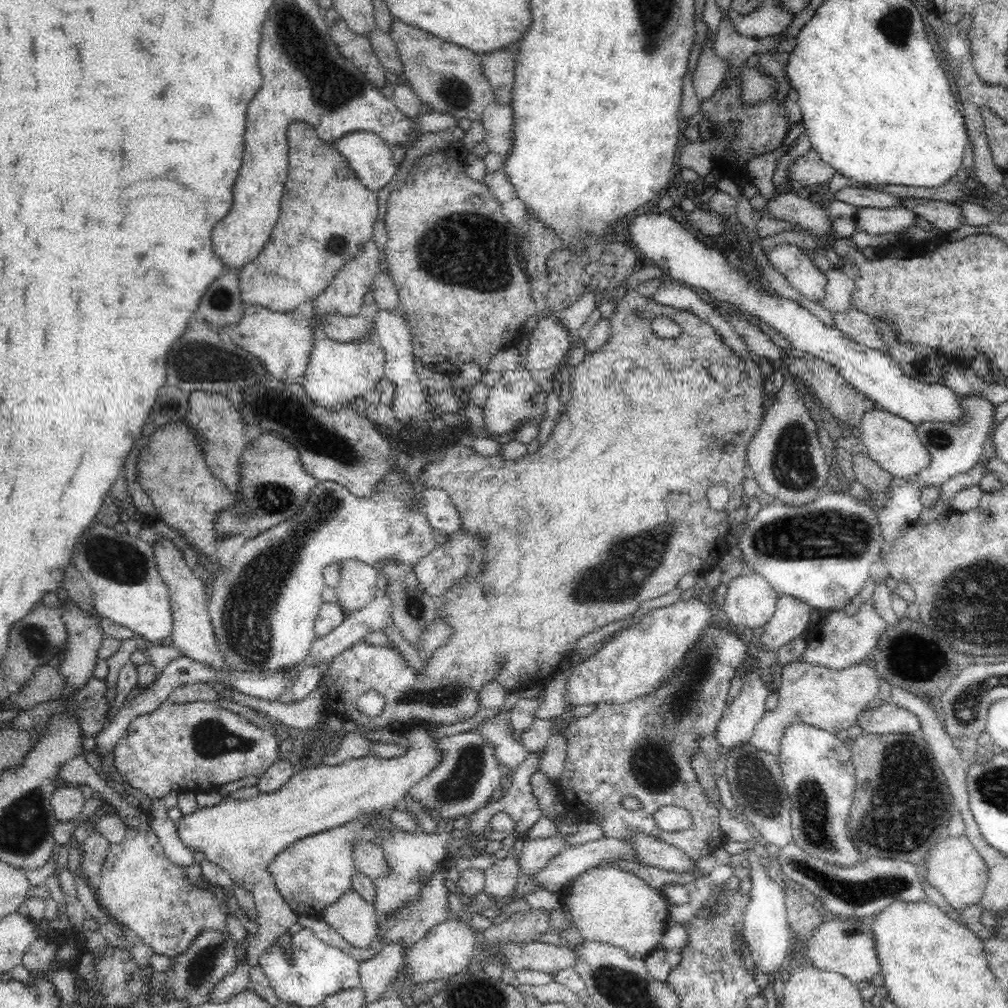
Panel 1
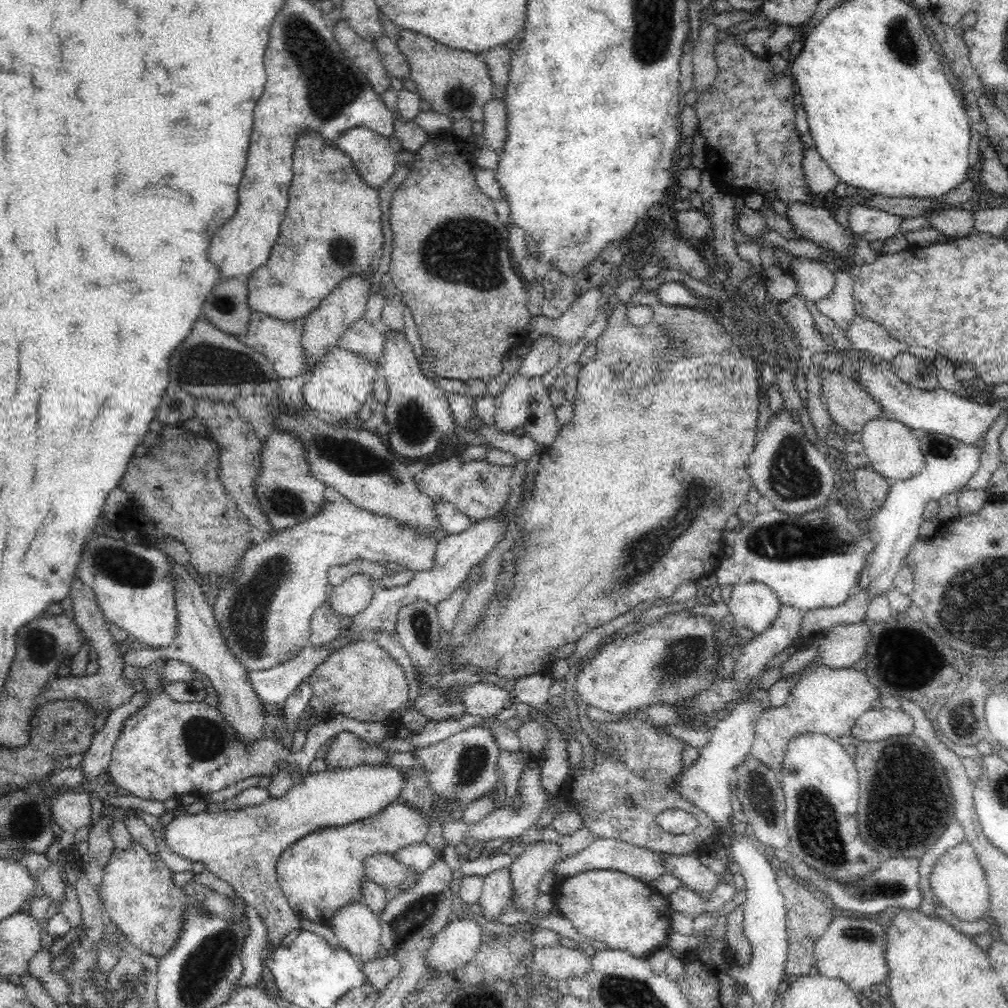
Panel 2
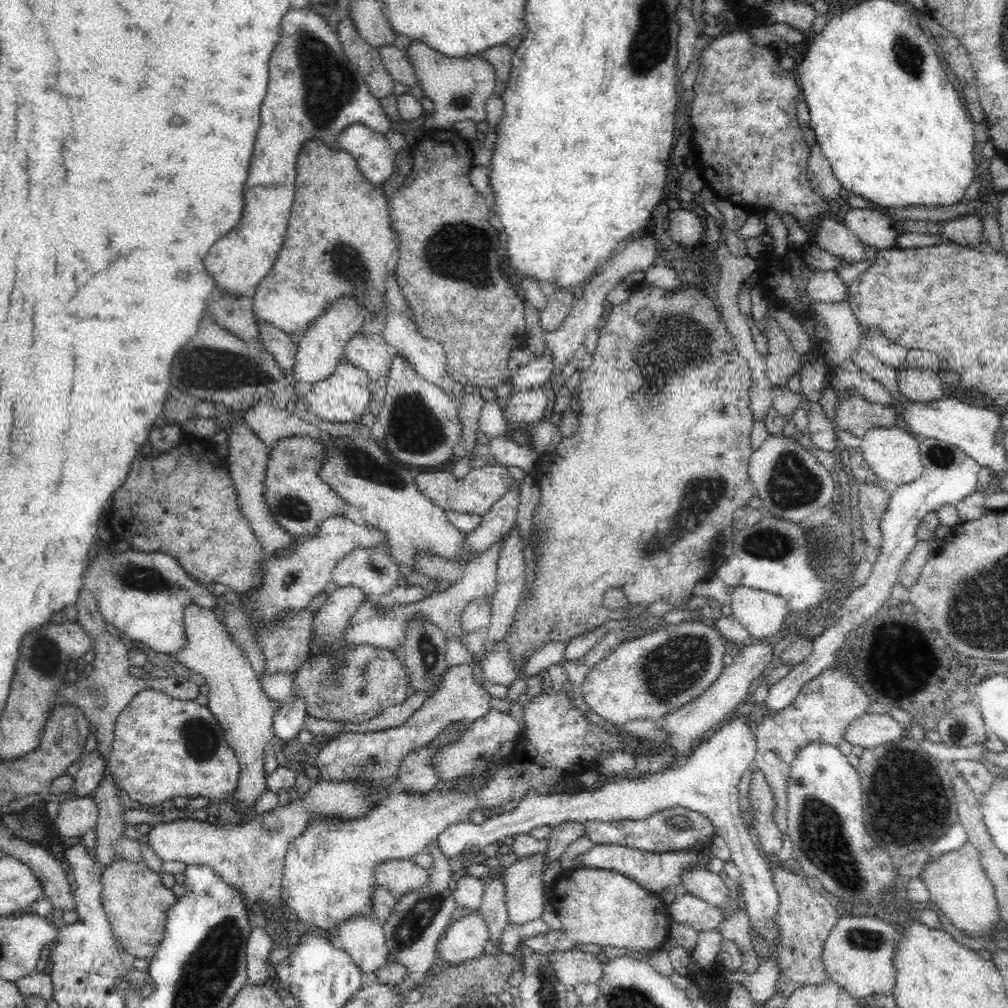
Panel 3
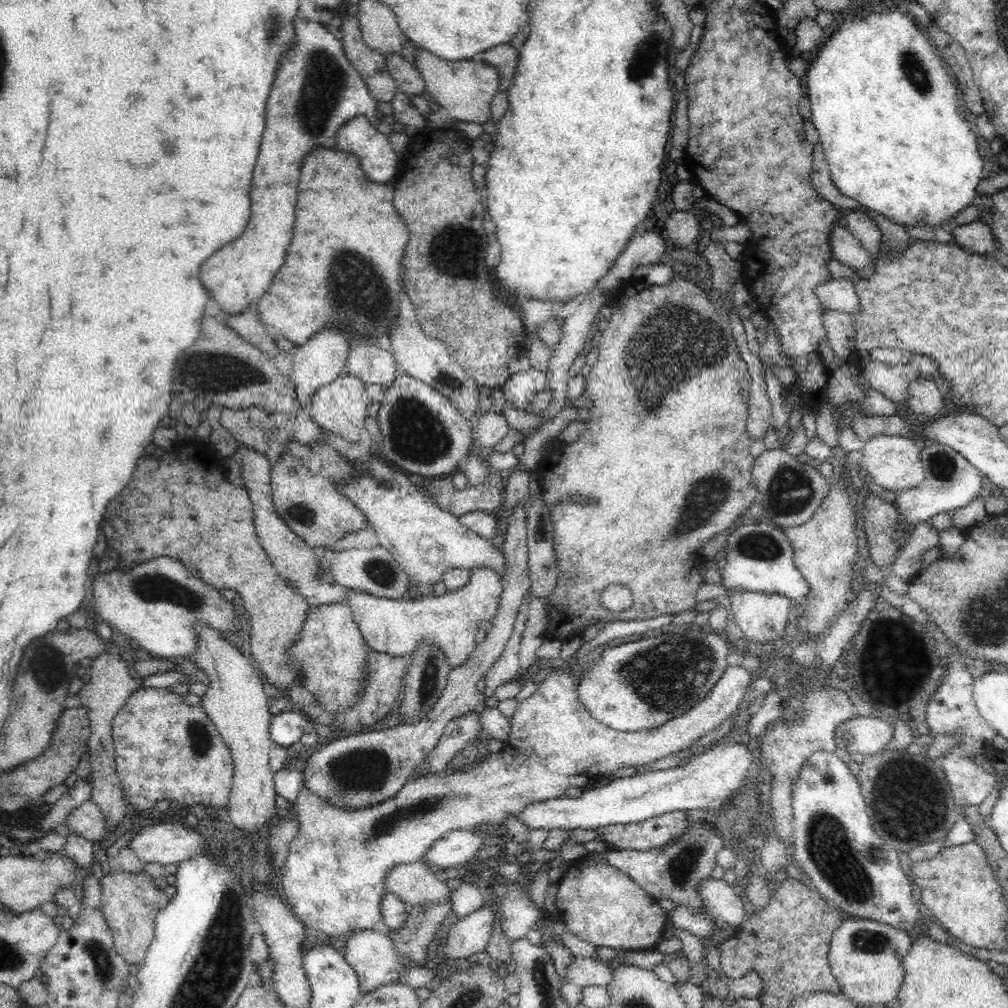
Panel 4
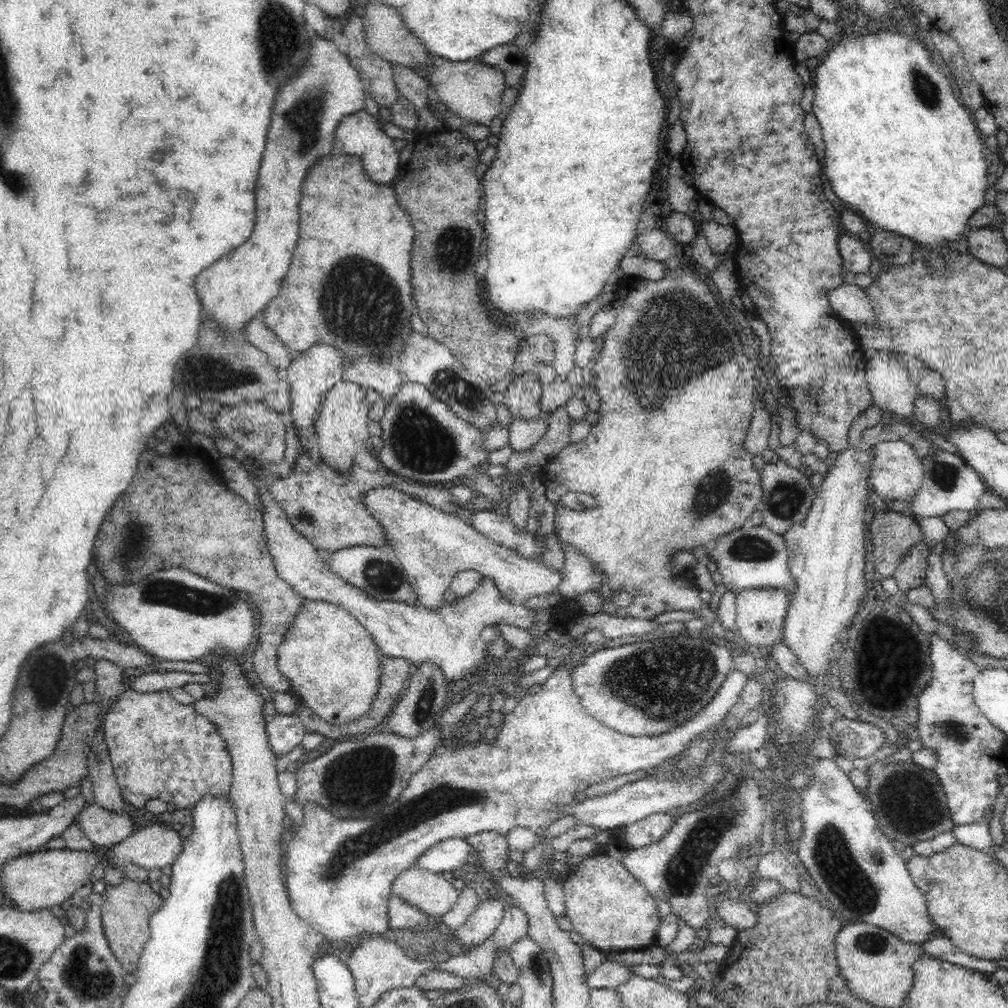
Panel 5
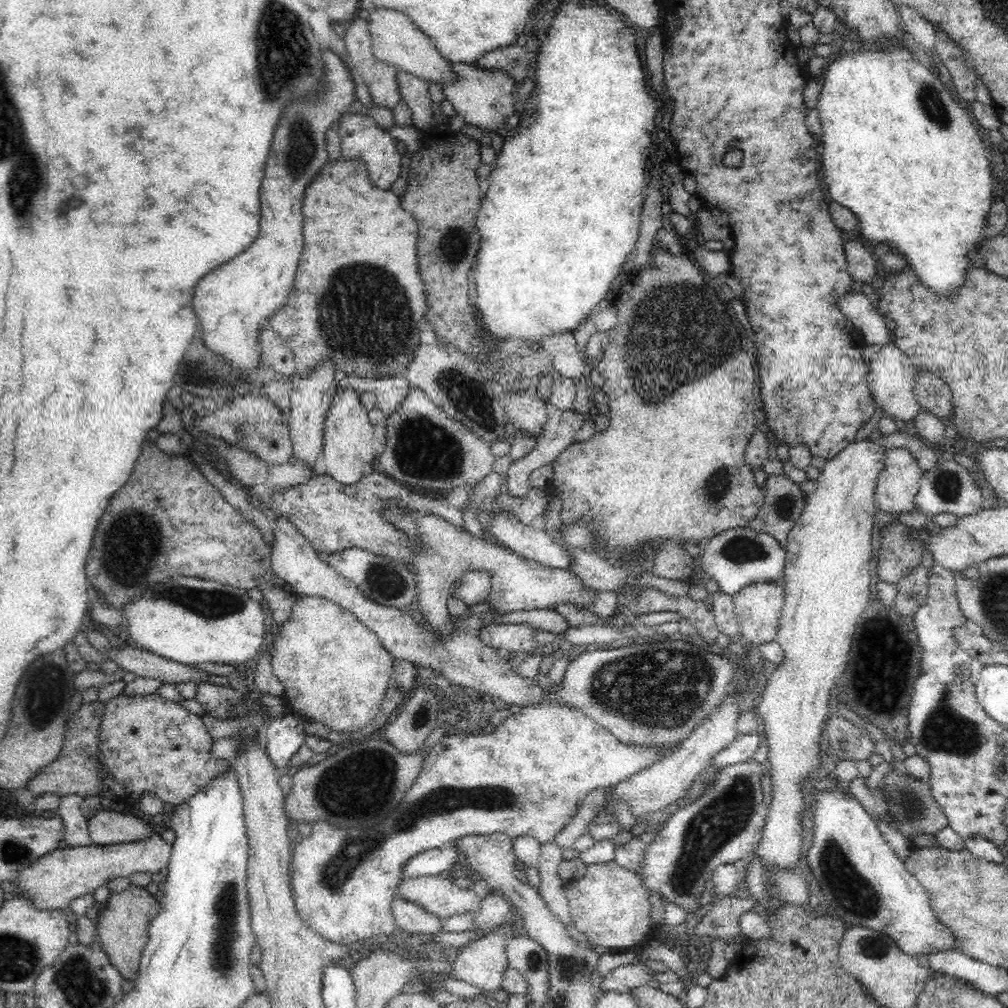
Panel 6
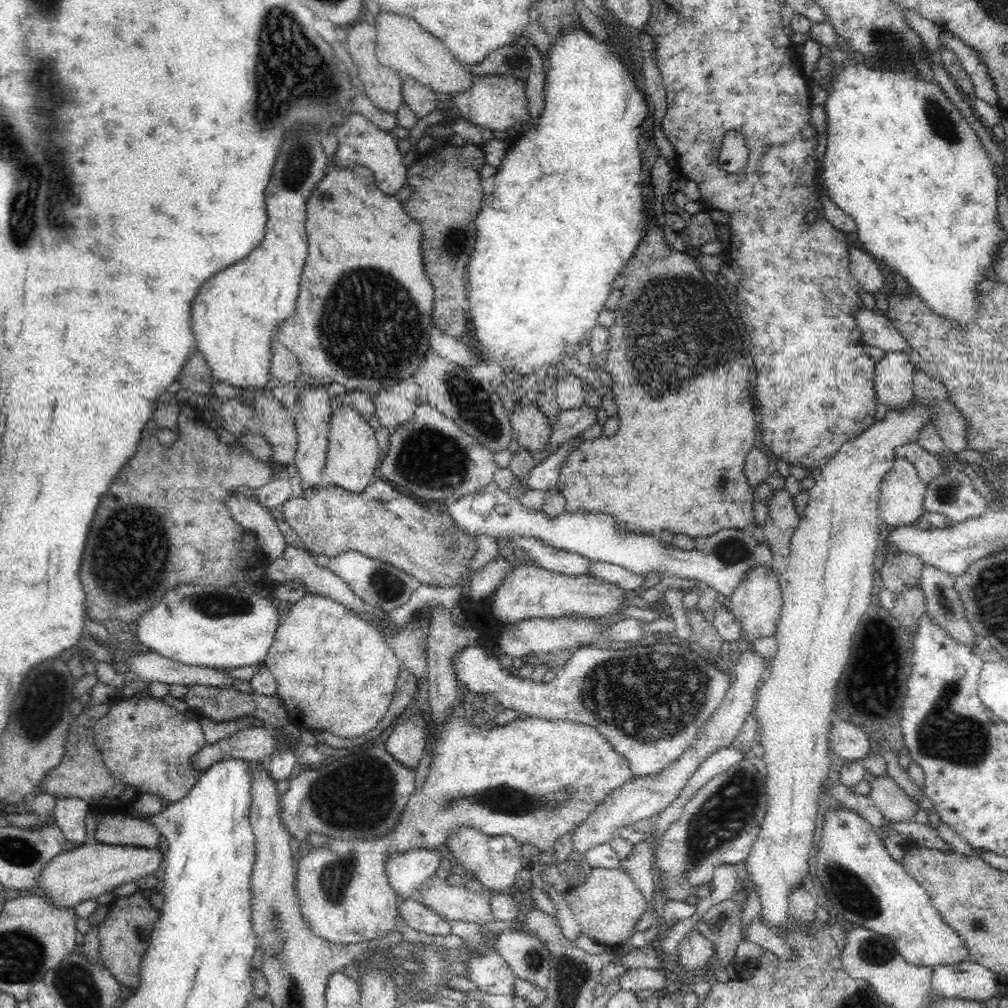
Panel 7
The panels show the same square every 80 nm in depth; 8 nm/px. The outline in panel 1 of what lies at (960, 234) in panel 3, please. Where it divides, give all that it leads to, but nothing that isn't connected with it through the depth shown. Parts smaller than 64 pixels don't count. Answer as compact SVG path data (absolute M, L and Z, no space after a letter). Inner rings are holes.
M903 199L903 204L945 234L958 230L966 223L958 204L930 199Z

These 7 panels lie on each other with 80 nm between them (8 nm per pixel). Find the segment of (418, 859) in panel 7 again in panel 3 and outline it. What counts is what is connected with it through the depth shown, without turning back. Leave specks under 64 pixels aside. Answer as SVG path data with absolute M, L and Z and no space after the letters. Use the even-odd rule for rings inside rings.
M736 717L736 720L719 726L708 742L703 742L686 761L668 770L644 772L636 779L602 782L595 790L582 790L573 795L558 792L554 795L540 795L536 791L528 791L516 806L504 809L499 816L486 818L482 824L476 825L472 821L451 824L438 836L436 845L446 859L457 865L459 856L464 853L479 851L487 844L497 843L501 838L526 834L532 828L540 826L554 828L565 822L585 825L590 821L637 821L674 807L702 813L711 820L717 834L725 840L731 852L731 860L739 868L739 882L743 887L749 926L767 940L778 939L772 921L776 916L778 893L760 847L750 839L738 807L738 787L744 772L754 766L756 751L757 746L750 728Z

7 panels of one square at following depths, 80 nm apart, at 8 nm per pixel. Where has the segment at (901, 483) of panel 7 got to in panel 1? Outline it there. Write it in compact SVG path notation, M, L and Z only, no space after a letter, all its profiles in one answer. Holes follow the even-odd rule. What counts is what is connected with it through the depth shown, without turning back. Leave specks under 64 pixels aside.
M874 408L865 412L860 426L861 436L859 439L868 450L868 457L878 467L888 471L890 478L908 479L924 470L930 462L928 449L920 443L917 435L917 427L908 421L894 416L881 408Z

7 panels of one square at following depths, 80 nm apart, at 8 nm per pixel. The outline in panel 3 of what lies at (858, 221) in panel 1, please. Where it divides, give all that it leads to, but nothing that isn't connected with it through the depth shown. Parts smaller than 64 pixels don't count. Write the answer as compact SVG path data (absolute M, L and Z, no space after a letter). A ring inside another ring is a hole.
M853 209L845 214L843 224L864 246L884 250L894 246L896 227L881 213L870 209Z

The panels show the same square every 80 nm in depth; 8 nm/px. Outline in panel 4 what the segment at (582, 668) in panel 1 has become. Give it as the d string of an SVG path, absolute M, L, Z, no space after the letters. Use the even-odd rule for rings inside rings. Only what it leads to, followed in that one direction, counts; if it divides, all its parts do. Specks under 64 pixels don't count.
M694 628L683 634L659 635L615 647L605 646L599 659L580 674L576 683L577 693L590 716L612 730L632 733L652 730L662 726L670 718L682 716L704 700L729 665L726 657L731 650L730 643L722 634L707 628Z

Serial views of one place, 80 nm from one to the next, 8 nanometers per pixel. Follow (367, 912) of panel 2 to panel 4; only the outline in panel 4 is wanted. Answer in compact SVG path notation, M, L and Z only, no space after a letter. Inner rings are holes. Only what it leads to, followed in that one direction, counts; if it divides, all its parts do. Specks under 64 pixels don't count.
M373 928L362 929L352 934L348 940L345 938L344 957L356 972L362 996L380 990L382 986L400 984L401 975L411 968L411 965L407 967L399 961L402 956L397 953L389 935L381 934Z

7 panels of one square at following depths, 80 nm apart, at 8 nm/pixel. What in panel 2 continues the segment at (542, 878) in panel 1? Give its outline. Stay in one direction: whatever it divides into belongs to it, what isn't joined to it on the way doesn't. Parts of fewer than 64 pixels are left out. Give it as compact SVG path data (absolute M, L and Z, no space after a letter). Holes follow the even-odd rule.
M594 839L584 850L576 855L560 860L553 866L555 881L564 880L584 871L620 871L625 875L634 876L636 880L642 881L646 886L652 888L654 881L661 879L665 874L670 873L665 867L665 860L660 853L628 844L616 839Z

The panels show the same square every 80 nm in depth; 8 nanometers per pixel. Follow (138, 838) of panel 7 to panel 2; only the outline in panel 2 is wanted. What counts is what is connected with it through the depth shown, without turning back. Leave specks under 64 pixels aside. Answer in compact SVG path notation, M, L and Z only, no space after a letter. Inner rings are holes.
M63 791L51 803L51 816L61 828L61 839L65 847L71 846L74 835L86 827L92 818L92 805L88 793Z

